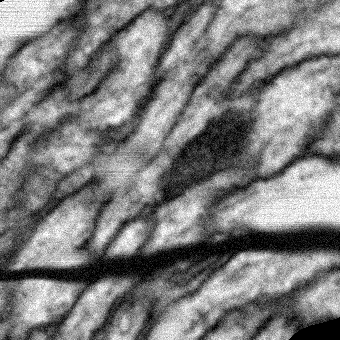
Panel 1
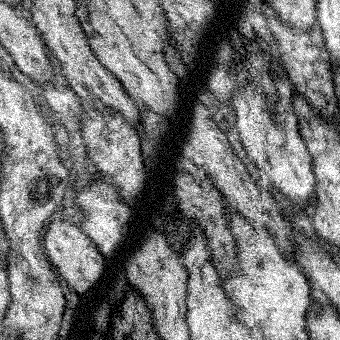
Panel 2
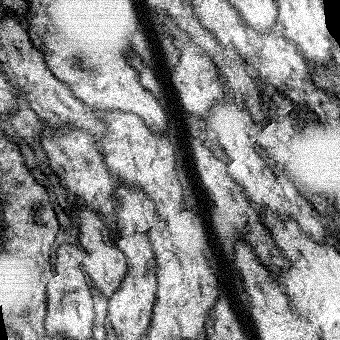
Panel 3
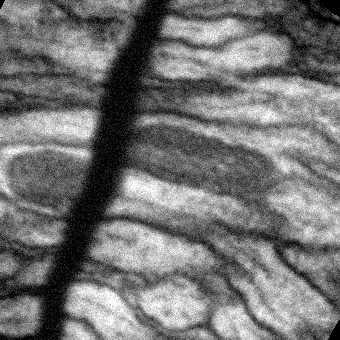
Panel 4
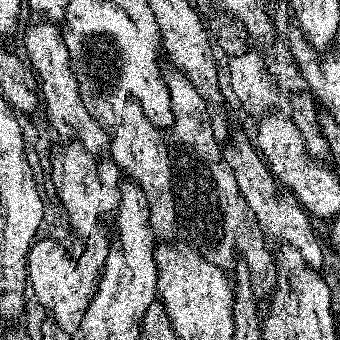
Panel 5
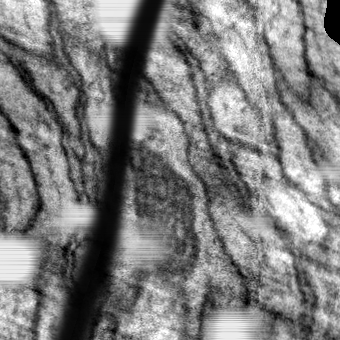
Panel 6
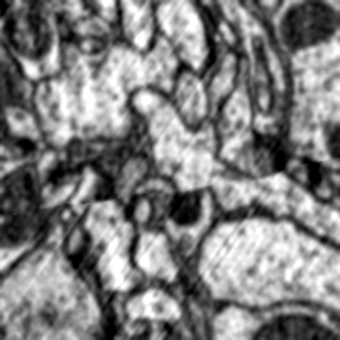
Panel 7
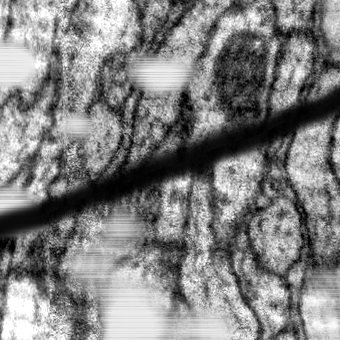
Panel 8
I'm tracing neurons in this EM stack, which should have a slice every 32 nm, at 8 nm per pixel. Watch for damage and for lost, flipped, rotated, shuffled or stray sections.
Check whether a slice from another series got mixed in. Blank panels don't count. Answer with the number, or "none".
7

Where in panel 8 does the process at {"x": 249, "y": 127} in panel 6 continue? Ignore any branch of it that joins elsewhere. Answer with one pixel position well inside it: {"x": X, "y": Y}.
{"x": 92, "y": 149}

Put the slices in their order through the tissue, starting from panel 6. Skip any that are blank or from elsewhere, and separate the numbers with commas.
6, 4, 8, 5, 1, 3, 2

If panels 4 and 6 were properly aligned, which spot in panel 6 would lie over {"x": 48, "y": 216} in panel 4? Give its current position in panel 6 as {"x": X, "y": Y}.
{"x": 106, "y": 58}

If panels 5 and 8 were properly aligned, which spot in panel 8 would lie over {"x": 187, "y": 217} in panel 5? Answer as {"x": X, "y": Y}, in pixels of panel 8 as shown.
{"x": 147, "y": 206}

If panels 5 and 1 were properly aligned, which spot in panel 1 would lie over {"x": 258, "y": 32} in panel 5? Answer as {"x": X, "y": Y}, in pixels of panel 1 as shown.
{"x": 28, "y": 152}

